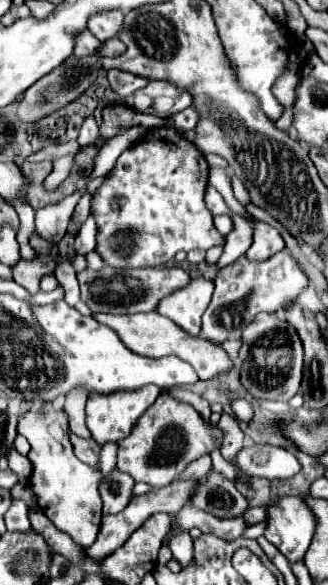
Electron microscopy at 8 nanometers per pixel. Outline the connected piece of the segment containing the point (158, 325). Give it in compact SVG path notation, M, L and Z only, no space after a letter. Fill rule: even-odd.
M148 312L148 314L134 314L134 316L112 316L112 314L96 314L96 320L110 326L120 340L124 342L124 346L128 346L132 352L140 354L140 356L148 356L148 358L162 358L162 356L178 356L184 362L188 362L200 380L210 380L222 372L232 370L232 360L228 356L228 352L210 340L204 338L192 338L188 332L184 332L180 326L176 326L172 320L156 314L156 312Z

